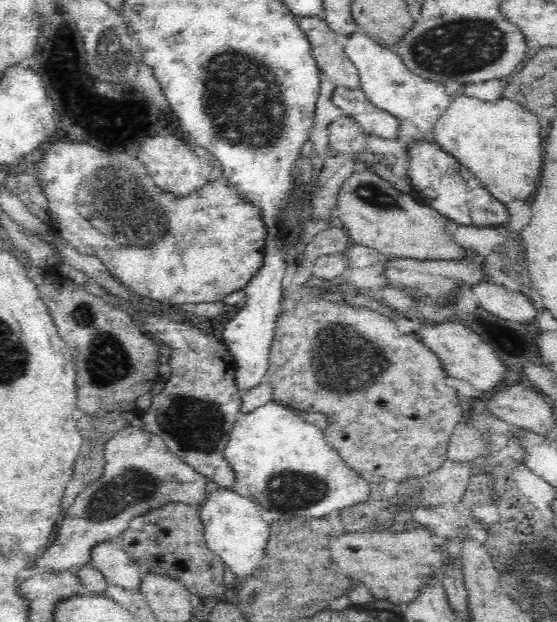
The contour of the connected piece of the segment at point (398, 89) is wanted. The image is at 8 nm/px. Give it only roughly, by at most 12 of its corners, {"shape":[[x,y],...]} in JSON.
{"shape":[[343,38],[368,100],[430,133],[444,85],[410,72],[393,48]]}

